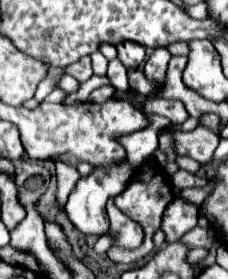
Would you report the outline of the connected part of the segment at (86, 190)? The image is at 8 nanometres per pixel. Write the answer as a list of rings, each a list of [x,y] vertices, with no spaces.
[[[125,162],[121,166],[115,166],[113,170],[97,170],[87,176],[87,178],[81,178],[75,186],[75,190],[71,192],[69,196],[69,202],[65,206],[65,212],[69,216],[69,220],[73,222],[73,226],[81,232],[81,234],[93,234],[93,236],[103,236],[107,230],[109,230],[109,218],[107,218],[107,212],[105,212],[105,202],[107,198],[111,196],[117,196],[125,190],[127,182],[131,180],[131,166]]]

